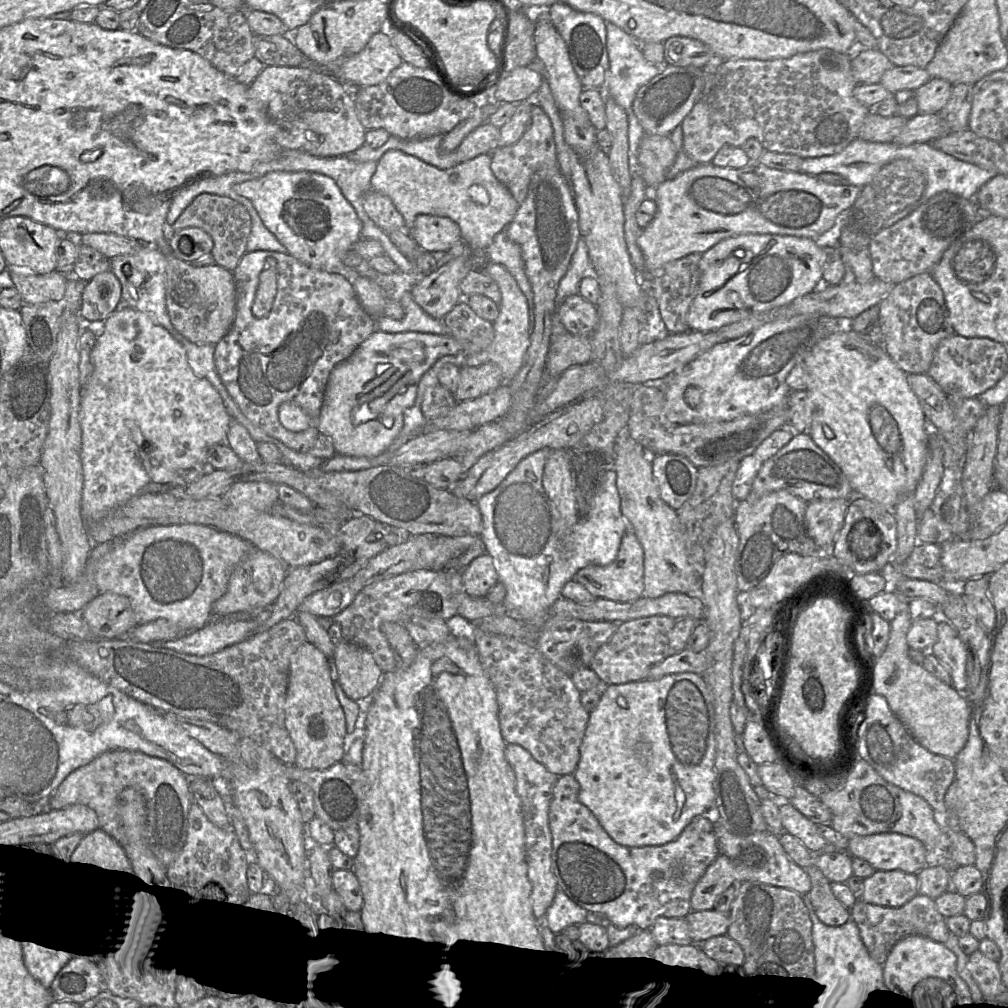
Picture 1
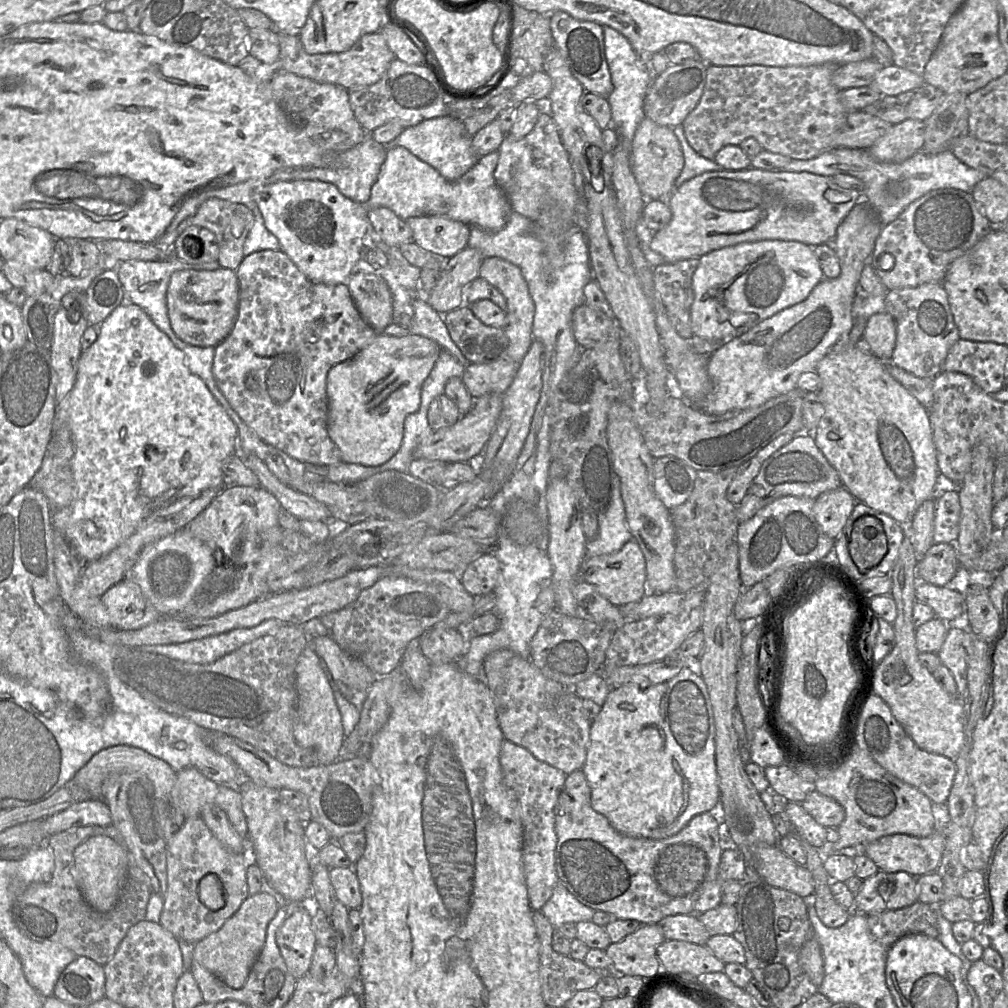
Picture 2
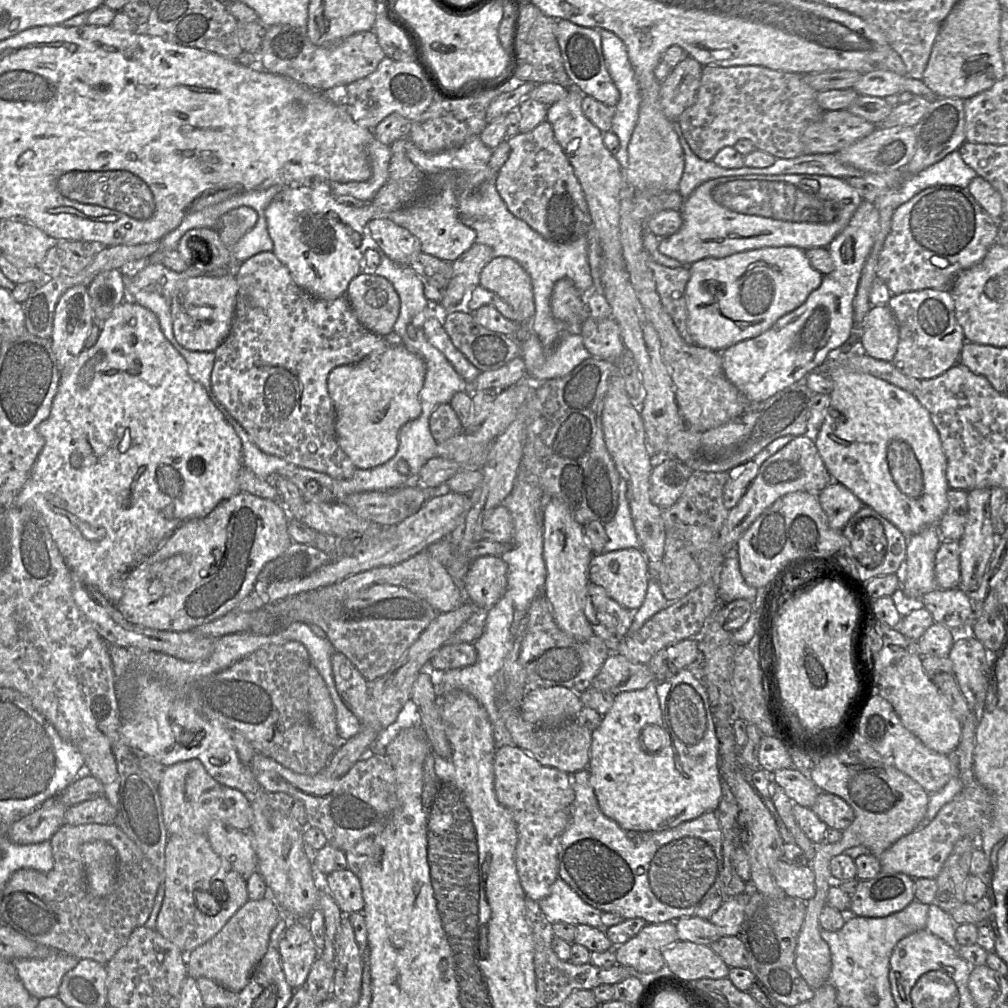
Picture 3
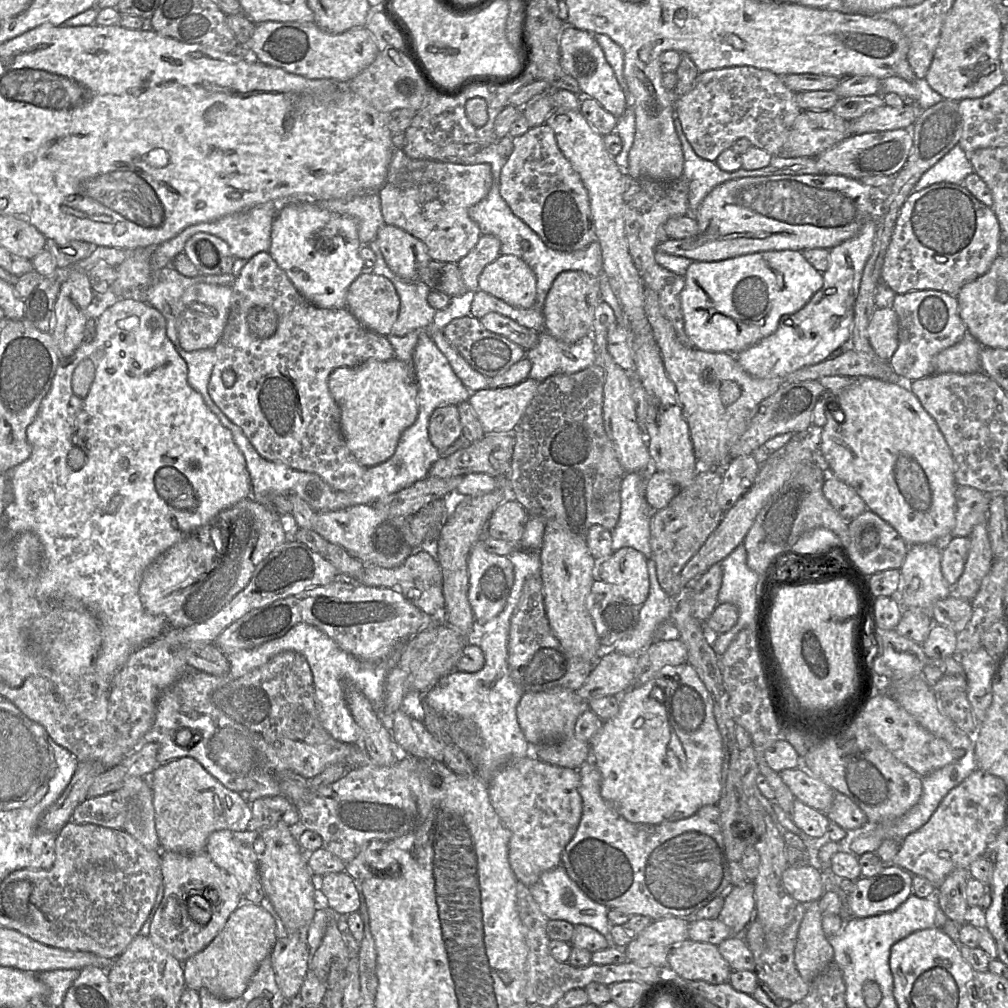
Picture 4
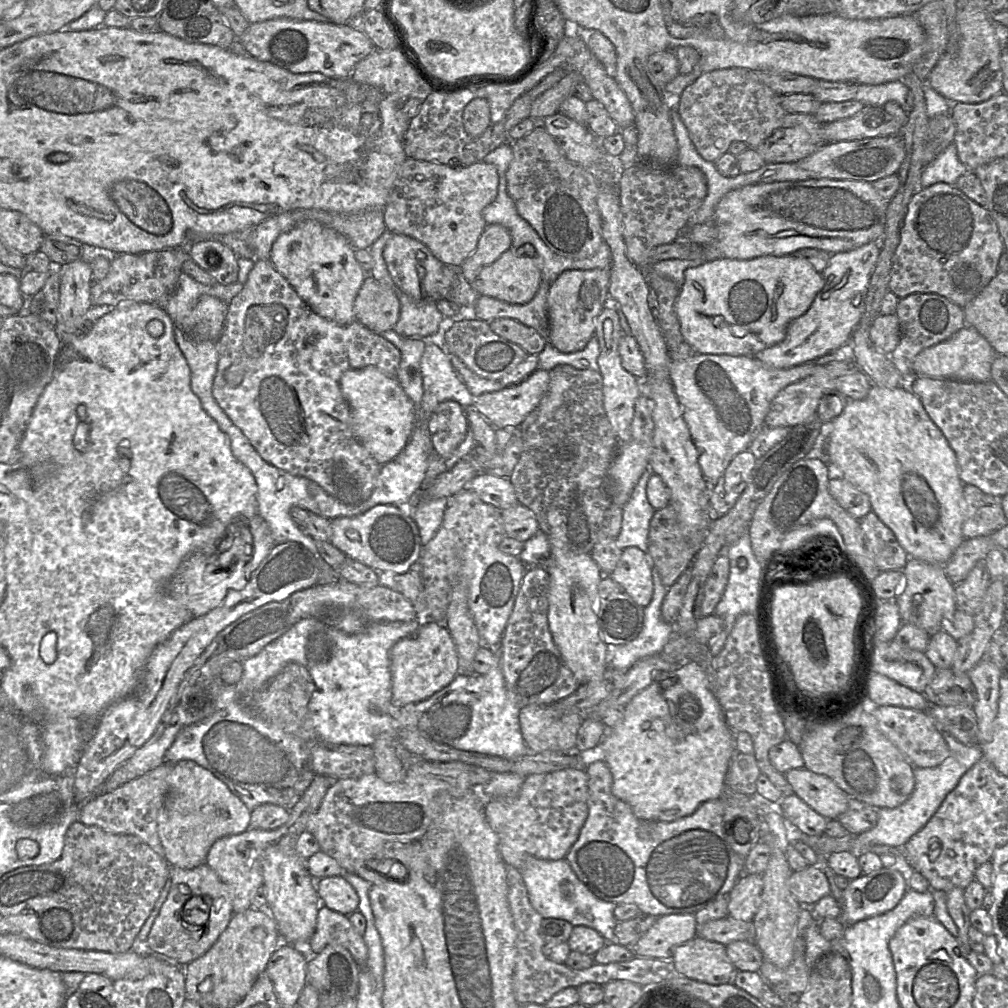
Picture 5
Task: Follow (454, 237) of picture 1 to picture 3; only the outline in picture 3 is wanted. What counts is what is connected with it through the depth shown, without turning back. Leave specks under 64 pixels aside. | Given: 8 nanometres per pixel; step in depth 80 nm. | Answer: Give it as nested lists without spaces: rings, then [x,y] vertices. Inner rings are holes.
[[[457,172],[426,175],[425,196],[420,201],[387,214],[387,218],[410,231],[421,243],[422,252],[453,262],[473,246],[476,232],[463,224],[459,214],[460,199],[456,194]]]

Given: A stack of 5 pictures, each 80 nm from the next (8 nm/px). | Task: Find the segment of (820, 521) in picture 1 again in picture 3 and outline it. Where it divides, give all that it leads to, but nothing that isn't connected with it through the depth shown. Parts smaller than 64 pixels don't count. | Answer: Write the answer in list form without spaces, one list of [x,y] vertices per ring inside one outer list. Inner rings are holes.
[[[832,481],[819,494],[819,503],[832,529],[842,530],[862,507],[862,501],[843,484]]]

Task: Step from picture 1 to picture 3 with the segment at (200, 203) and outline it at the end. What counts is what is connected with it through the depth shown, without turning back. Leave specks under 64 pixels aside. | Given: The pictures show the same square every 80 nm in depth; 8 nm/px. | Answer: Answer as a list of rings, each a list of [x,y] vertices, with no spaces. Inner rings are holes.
[[[241,206],[223,214],[216,231],[223,244],[231,250],[238,240],[250,230],[257,221],[257,213],[248,206]]]

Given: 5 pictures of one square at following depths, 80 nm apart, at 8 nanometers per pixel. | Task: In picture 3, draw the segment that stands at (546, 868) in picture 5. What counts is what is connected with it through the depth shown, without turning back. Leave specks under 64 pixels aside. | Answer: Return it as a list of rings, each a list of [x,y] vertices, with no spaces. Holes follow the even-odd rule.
[[[560,877],[554,882],[550,893],[537,903],[551,924],[565,922],[604,929],[602,911],[584,902]]]

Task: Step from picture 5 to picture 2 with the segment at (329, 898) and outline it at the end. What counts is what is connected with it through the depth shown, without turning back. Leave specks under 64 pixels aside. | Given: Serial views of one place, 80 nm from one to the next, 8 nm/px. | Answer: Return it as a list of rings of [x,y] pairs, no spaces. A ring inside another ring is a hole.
[[[353,867],[329,869],[329,876],[338,901],[348,909],[358,909],[362,904],[360,883]]]

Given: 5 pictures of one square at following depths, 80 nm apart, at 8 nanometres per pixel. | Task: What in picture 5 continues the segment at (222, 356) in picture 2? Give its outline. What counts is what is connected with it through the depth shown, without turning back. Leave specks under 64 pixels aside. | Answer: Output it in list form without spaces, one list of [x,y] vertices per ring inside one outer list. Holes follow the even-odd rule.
[[[265,259],[254,261],[242,290],[230,301],[216,350],[218,363],[212,384],[213,397],[266,462],[316,482],[347,505],[361,504],[371,496],[382,465],[352,432],[350,410],[340,389],[340,378],[348,370],[369,366],[397,378],[401,355],[391,342],[358,321],[339,325],[319,316],[273,267],[270,259]]]

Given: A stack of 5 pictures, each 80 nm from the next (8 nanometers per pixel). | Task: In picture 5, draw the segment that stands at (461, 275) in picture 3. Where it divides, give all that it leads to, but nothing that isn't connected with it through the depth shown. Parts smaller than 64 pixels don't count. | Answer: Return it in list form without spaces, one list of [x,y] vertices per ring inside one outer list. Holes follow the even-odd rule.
[[[500,224],[486,225],[474,252],[460,266],[460,272],[471,284],[485,266],[496,261],[510,247],[511,236],[507,228]]]

